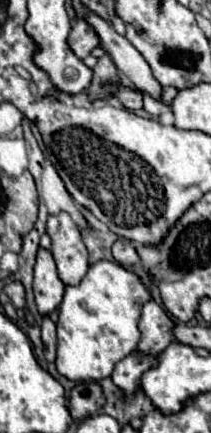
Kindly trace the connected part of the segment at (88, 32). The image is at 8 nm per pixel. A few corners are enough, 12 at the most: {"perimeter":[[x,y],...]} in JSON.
{"perimeter":[[82,18],[74,22],[68,44],[78,58],[100,46],[94,28]]}

